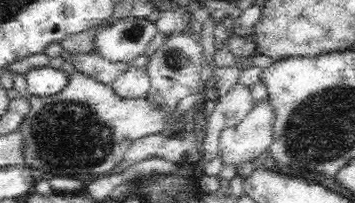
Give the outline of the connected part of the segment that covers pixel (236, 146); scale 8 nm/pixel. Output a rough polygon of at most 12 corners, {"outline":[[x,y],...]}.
{"outline":[[265,99],[241,123],[223,129],[222,163],[264,158],[276,112]]}

